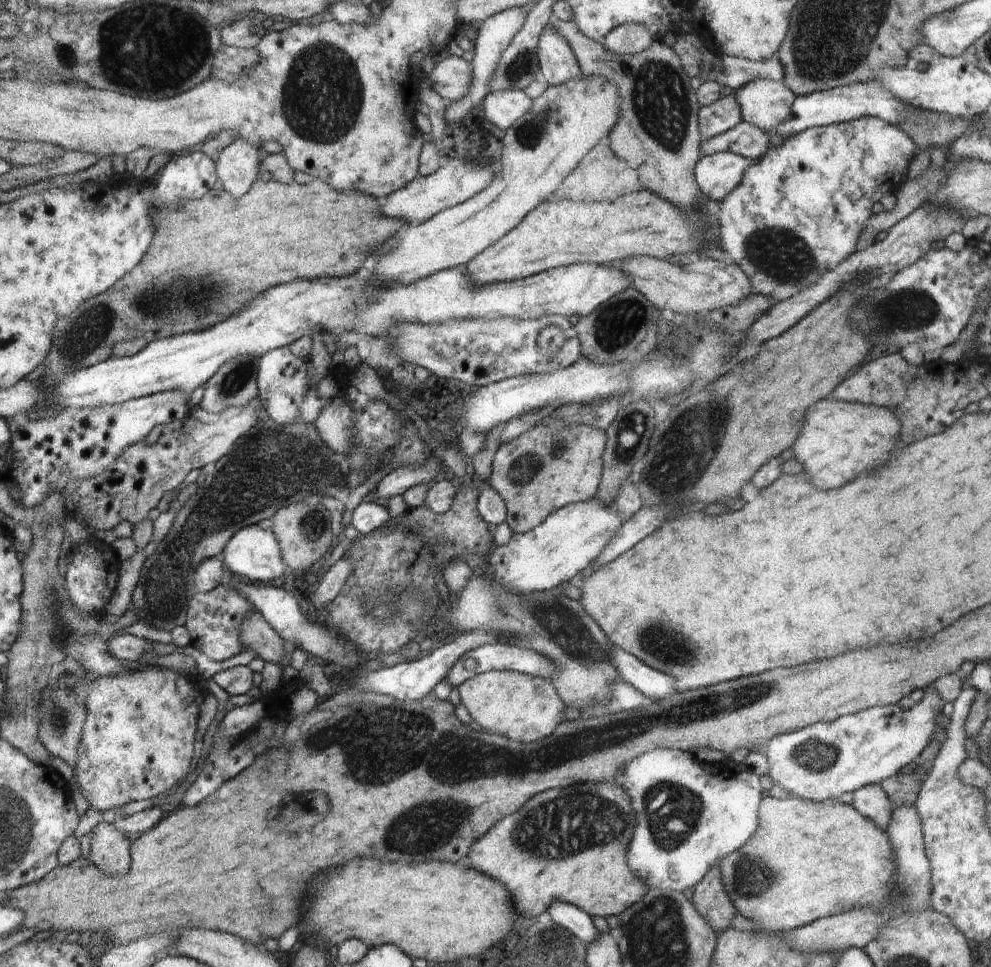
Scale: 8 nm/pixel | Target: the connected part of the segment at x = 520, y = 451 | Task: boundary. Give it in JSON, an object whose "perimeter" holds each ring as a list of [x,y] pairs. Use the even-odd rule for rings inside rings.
{"perimeter":[[[564,422],[537,423],[510,442],[500,444],[488,480],[505,502],[505,522],[512,532],[532,531],[555,510],[594,499],[601,481],[605,444],[605,430],[582,423],[570,426]]]}

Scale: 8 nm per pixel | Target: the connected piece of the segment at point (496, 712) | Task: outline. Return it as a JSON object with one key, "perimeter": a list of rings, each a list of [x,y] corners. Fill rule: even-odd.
{"perimeter":[[[504,669],[488,671],[458,686],[461,703],[482,728],[507,739],[533,743],[553,734],[565,720],[565,705],[548,678]]]}

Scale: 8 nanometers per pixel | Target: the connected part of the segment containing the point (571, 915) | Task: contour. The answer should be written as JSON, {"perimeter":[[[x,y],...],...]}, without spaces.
{"perimeter":[[[556,899],[550,904],[550,908],[546,908],[546,914],[546,920],[555,921],[569,929],[586,944],[590,944],[598,936],[599,931],[594,926],[591,916],[568,901],[558,902]]]}

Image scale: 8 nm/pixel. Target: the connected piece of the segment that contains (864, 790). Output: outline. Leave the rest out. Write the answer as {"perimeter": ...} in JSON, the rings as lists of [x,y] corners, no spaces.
{"perimeter":[[[879,783],[863,786],[853,793],[852,806],[865,816],[871,818],[883,831],[887,830],[894,804]]]}

